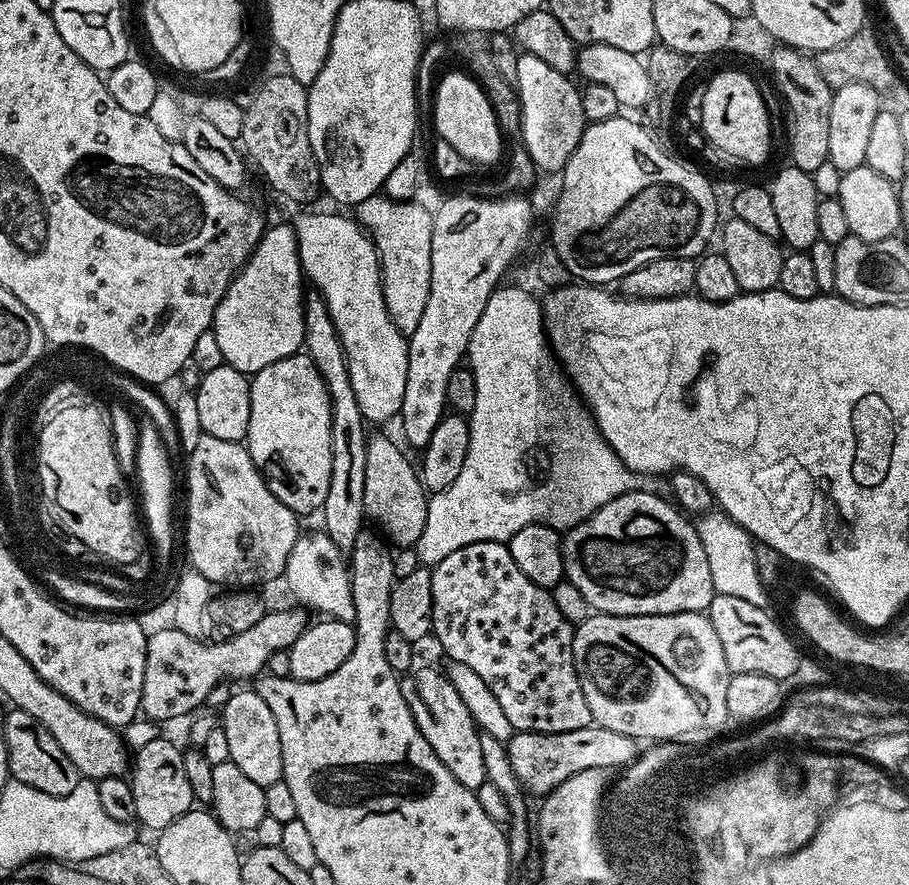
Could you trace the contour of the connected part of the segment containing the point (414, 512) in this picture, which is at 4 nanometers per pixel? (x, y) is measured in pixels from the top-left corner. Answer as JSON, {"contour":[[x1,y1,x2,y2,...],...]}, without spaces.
{"contour":[[373,433,367,442,367,448,366,448,366,469,365,469,365,493,363,494,363,506,365,515,369,518,369,521,372,523,372,521,376,522,380,528,379,531,393,544,397,547,413,547,418,538,422,536,423,527,426,526,426,510,428,508,428,492,427,489,424,487,424,485,421,483,419,478,419,473,417,470,417,467,412,464,409,460,409,458,402,452,401,448,390,438,388,438,384,434,376,434]]}

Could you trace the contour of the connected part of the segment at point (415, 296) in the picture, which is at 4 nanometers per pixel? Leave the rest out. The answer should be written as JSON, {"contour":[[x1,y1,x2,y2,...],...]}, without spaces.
{"contour":[[377,194,366,198,361,204,355,205,355,219,361,228,371,236,376,252,380,256,380,277,382,278,382,290,386,298,386,310,390,314,390,318,394,322,394,326,398,326,398,330,405,334,410,334,418,326,418,321,422,319,422,310,426,310,426,298,430,298,430,238,432,237,432,212,424,209,422,205,416,204,412,200,391,200,389,196]]}

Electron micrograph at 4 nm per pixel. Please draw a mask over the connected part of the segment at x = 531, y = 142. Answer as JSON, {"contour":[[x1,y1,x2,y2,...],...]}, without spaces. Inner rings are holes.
{"contour":[[521,55,517,62,514,85,520,91,520,128,524,131,522,143,541,173,559,173,574,154,582,138,586,121,577,85,568,81,565,73,546,66,542,58]]}

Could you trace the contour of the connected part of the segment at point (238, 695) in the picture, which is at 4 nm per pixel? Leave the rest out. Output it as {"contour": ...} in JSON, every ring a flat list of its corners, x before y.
{"contour":[[255,690,236,692,224,704,222,727,226,734,226,742,230,746,228,759,243,770,250,779,258,782,264,789,277,783,284,775,282,770,282,742,278,742,278,722,274,722,274,714,270,714,270,706,262,702]]}

